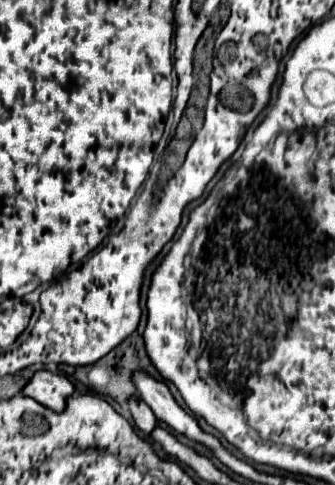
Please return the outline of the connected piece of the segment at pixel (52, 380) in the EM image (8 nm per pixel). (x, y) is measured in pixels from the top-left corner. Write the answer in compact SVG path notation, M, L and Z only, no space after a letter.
M38 370L30 378L30 382L22 388L24 396L30 396L42 406L56 412L62 412L66 396L70 396L72 392L74 392L74 386L66 376L52 374L48 370Z

